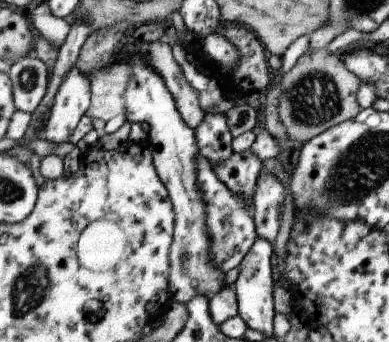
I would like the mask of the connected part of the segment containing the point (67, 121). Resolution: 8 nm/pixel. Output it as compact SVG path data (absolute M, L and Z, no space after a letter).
M74 66L66 74L56 94L43 128L42 139L57 145L68 143L90 106L91 80Z

